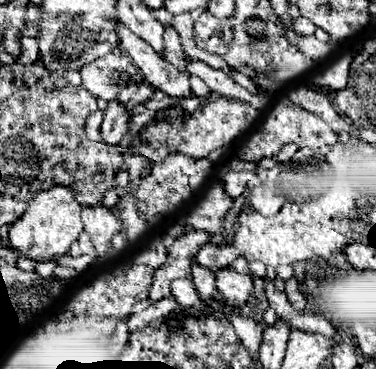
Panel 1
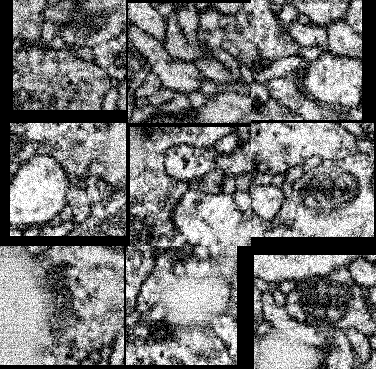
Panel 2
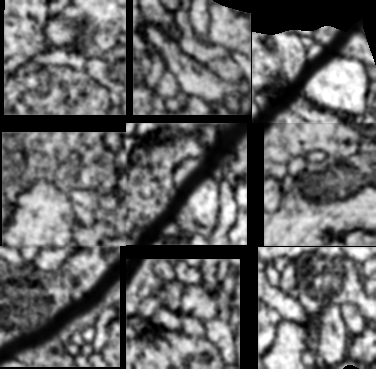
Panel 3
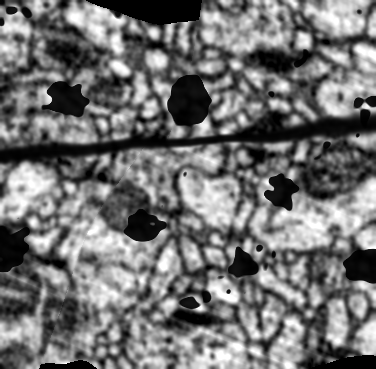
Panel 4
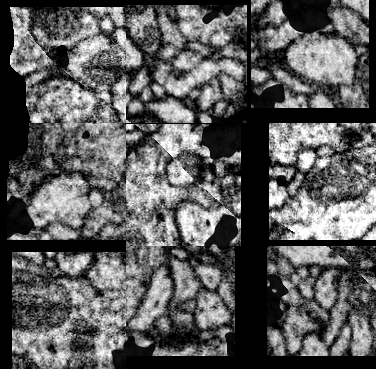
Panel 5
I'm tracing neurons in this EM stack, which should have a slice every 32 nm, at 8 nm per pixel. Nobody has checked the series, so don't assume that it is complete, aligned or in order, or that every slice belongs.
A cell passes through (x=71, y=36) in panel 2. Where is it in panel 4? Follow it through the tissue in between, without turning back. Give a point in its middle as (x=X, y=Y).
(x=104, y=26)

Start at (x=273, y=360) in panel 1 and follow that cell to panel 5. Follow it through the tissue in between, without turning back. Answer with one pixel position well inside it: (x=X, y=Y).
(x=298, y=323)

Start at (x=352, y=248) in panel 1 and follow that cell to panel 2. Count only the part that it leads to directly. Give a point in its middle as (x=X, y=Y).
(x=366, y=273)

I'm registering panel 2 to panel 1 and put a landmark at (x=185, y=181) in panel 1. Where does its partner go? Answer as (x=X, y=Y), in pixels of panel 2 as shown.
(x=161, y=162)

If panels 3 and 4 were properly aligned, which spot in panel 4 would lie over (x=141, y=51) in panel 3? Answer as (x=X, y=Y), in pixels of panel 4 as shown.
(x=124, y=77)

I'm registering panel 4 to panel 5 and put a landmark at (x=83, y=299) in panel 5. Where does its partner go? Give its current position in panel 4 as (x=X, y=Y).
(x=55, y=282)

